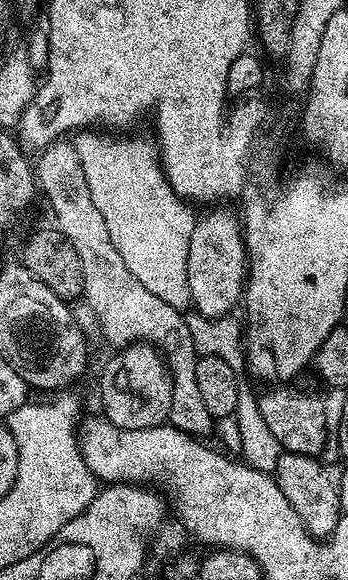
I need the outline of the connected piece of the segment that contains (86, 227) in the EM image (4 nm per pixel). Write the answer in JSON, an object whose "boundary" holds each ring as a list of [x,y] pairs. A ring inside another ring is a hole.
{"boundary":[[[67,138],[55,139],[33,160],[34,177],[38,191],[47,199],[55,215],[54,227],[65,234],[65,238],[69,238],[69,246],[73,246],[73,250],[77,250],[77,258],[81,258],[82,299],[87,300],[99,323],[100,334],[112,344],[112,349],[126,348],[128,344],[136,342],[151,344],[156,348],[171,372],[173,396],[170,423],[196,438],[206,437],[206,432],[213,424],[213,417],[209,410],[205,410],[205,402],[201,402],[201,393],[197,391],[197,355],[189,326],[186,325],[186,315],[168,302],[163,302],[148,287],[143,286],[132,271],[126,269],[124,259],[109,238],[101,210],[93,206],[89,186],[85,183],[85,170],[81,170],[81,158],[77,158],[74,143],[70,139],[63,140]]]}

